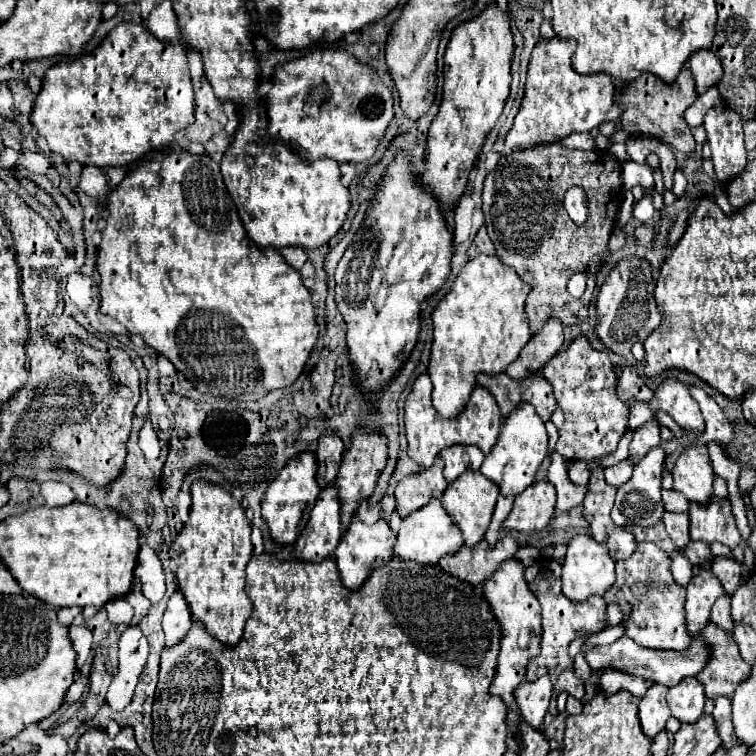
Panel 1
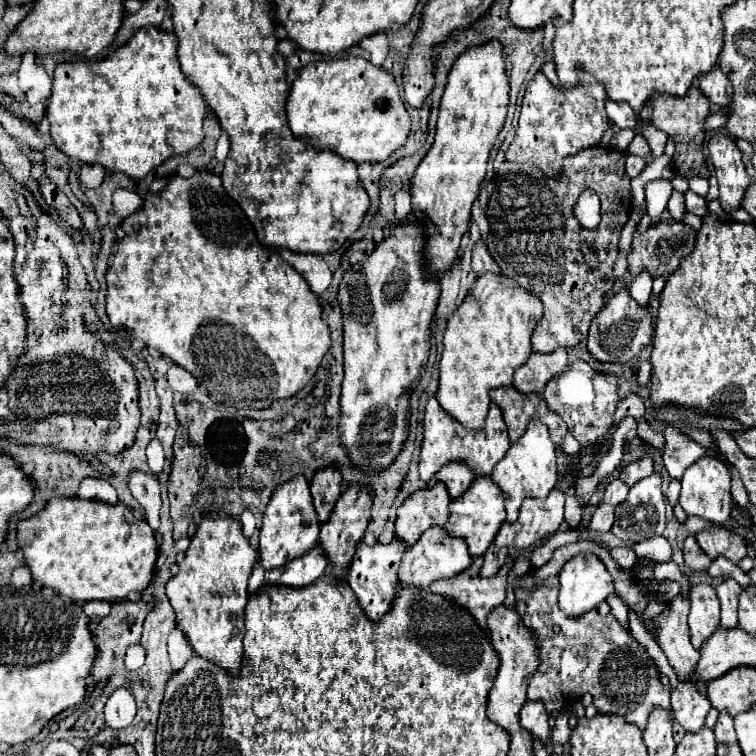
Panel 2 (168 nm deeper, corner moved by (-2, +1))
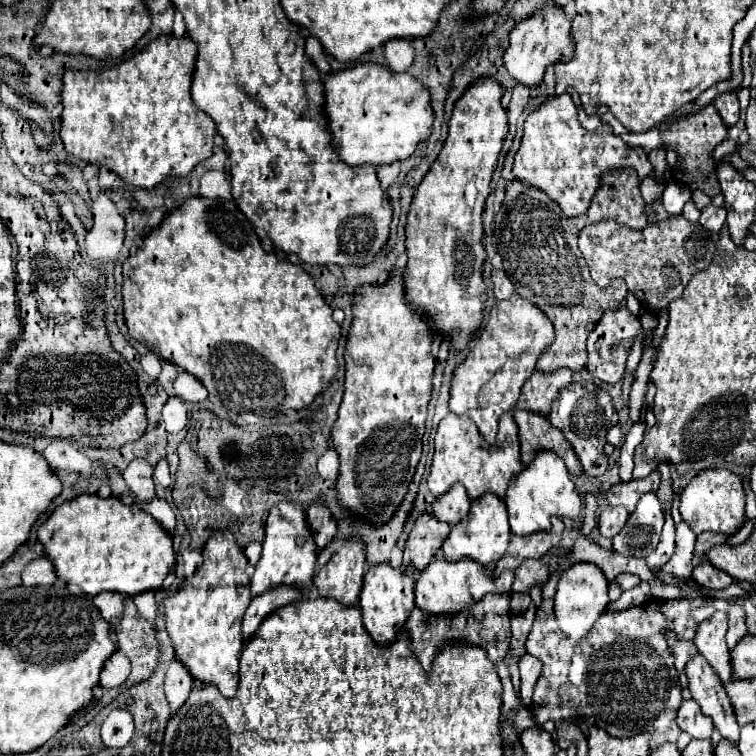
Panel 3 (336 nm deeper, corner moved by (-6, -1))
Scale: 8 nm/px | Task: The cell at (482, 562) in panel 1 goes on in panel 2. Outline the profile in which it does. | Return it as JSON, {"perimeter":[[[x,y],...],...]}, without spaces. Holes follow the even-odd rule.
{"perimeter":[[[507,556],[505,564],[495,576],[483,578],[479,576],[479,570],[483,566],[483,558],[473,558],[471,568],[467,572],[461,572],[459,576],[453,576],[453,580],[435,580],[429,588],[431,592],[451,596],[457,604],[465,606],[481,628],[485,628],[487,614],[493,606],[503,604],[505,590],[507,590],[507,572],[513,566],[513,558]]]}

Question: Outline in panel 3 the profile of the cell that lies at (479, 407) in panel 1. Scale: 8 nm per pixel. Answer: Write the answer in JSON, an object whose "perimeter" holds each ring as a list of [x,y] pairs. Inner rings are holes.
{"perimeter":[[[449,414],[447,418],[441,420],[435,436],[435,456],[431,464],[431,474],[429,474],[429,490],[433,496],[443,496],[455,482],[463,484],[467,490],[467,496],[471,500],[481,498],[483,494],[491,492],[499,498],[507,492],[507,486],[515,474],[523,470],[523,462],[519,456],[519,438],[517,438],[517,424],[511,414],[501,416],[499,420],[499,432],[497,432],[497,444],[489,446],[474,424],[469,418]]]}

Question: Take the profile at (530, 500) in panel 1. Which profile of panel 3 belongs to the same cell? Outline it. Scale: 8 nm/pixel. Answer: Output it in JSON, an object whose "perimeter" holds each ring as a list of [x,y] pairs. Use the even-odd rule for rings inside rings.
{"perimeter":[[[563,522],[561,528],[553,528],[549,534],[547,532],[537,532],[527,538],[511,536],[511,544],[507,548],[507,554],[497,562],[495,574],[503,570],[515,570],[523,560],[539,560],[543,558],[551,548],[557,548],[561,542],[563,534]]]}

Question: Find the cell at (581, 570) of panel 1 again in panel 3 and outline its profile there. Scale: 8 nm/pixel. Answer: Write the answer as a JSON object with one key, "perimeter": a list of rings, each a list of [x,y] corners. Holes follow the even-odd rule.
{"perimeter":[[[577,562],[569,566],[557,584],[555,594],[555,618],[559,628],[573,640],[583,638],[595,624],[595,620],[601,616],[601,612],[607,608],[607,578],[595,564],[589,562]]]}

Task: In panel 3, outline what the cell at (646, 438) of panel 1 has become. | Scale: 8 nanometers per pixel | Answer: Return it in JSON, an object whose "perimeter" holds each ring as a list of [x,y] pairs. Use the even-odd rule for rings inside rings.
{"perimeter":[[[651,472],[647,478],[643,480],[633,480],[633,482],[627,482],[627,484],[617,484],[613,488],[609,488],[607,492],[607,500],[611,506],[623,506],[627,508],[627,512],[631,514],[641,498],[641,494],[645,492],[655,492],[659,488],[659,472]]]}

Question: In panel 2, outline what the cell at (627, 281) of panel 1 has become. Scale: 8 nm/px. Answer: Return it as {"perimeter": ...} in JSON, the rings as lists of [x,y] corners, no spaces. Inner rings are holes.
{"perimeter":[[[619,290],[613,298],[605,302],[601,312],[595,316],[587,336],[587,350],[601,362],[631,362],[649,346],[653,338],[653,312],[649,304],[639,304],[631,298],[629,290]]]}

